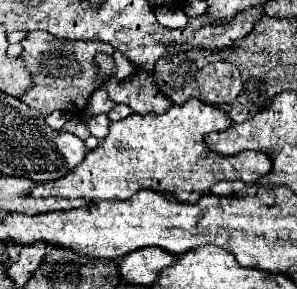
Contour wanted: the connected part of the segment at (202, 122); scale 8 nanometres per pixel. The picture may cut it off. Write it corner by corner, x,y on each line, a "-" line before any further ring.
188,99
184,105
172,105
162,115
138,115
132,113
126,119
120,119
116,123
110,123
110,131
104,137
104,143
100,143
96,149
88,151
84,161
70,173
66,173
62,179
42,183
38,185
32,195
36,197
84,197
84,199
130,199
134,191
140,189
152,189
152,191
168,191
174,193
180,201
196,203
200,197
210,193
210,187
218,181
244,181
248,185
254,185
258,179
270,173
272,163
268,155
262,155
258,151
242,151
238,155
226,157
218,155
216,151
210,151
204,137
210,131
224,131
232,125
230,115
226,115
222,109
202,103
200,99

